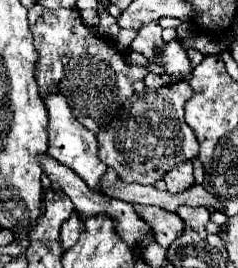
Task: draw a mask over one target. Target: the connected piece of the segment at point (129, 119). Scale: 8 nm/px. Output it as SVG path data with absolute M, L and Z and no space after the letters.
M174 81L158 89L134 93L130 101L122 105L122 113L118 113L118 117L114 117L114 121L110 121L110 125L96 135L100 145L98 157L102 163L112 167L126 183L154 185L178 161L198 157L200 145L184 121L184 105L190 97L192 89L188 81Z

